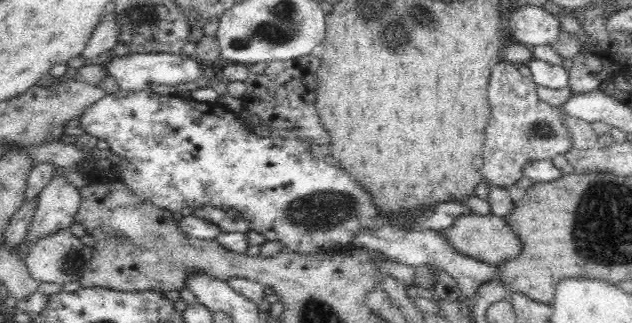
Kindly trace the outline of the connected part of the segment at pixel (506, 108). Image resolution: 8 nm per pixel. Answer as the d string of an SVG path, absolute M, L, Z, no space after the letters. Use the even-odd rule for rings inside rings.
M501 61L493 67L488 83L487 101L489 102L489 119L485 126L485 141L483 143L483 165L481 173L495 186L509 187L523 177L523 165L529 161L551 160L555 155L567 153L572 148L570 131L565 127L559 106L551 106L537 98L535 82L528 76L519 73L518 65Z

